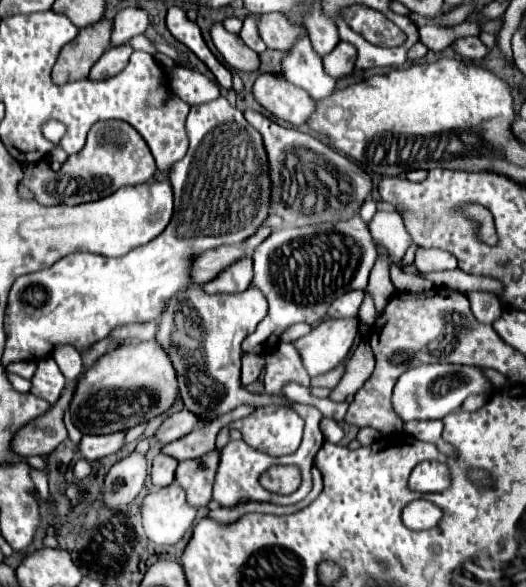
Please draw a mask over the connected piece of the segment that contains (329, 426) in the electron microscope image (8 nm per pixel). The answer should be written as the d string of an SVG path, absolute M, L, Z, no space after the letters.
M333 418L321 420L321 432L329 442L337 442L337 422Z

